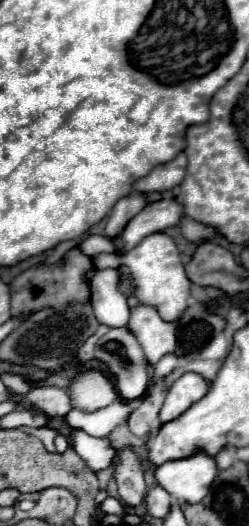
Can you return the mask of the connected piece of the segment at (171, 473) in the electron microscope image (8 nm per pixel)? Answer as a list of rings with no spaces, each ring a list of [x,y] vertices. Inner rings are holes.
[[[192,456],[192,460],[174,460],[156,468],[154,478],[178,502],[196,504],[210,492],[218,466],[212,456]]]

